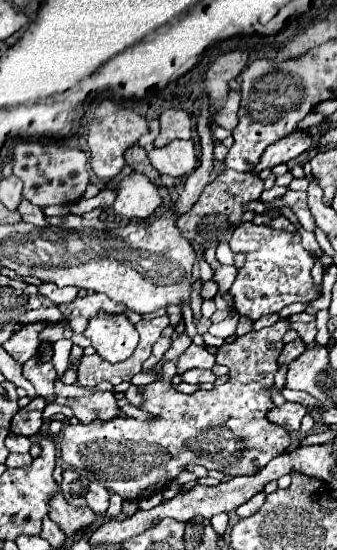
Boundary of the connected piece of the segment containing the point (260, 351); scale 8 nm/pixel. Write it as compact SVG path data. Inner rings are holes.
M278 320L274 326L252 330L246 336L232 336L218 348L218 364L228 366L228 380L221 386L206 392L198 389L194 394L180 394L172 388L172 376L160 376L156 382L148 384L142 392L144 402L142 410L146 410L152 420L136 420L126 414L120 414L108 422L90 422L90 424L68 424L62 436L62 460L78 470L88 470L96 476L96 480L106 486L110 492L120 494L124 500L138 500L138 496L146 496L152 492L162 492L166 484L170 484L186 464L202 464L208 470L218 470L226 476L244 476L256 474L262 470L272 458L288 452L290 436L280 426L268 422L266 412L274 408L274 402L268 394L270 384L274 382L274 374L278 370L278 356L284 348L284 334L288 332L288 322Z

